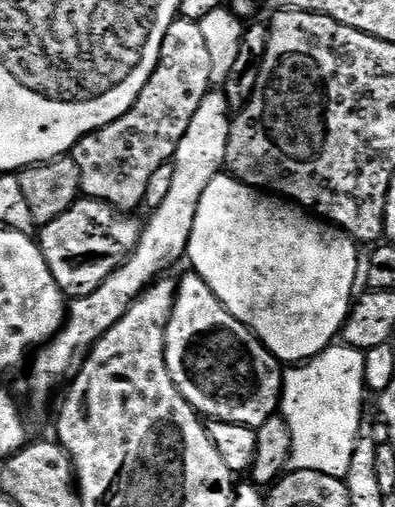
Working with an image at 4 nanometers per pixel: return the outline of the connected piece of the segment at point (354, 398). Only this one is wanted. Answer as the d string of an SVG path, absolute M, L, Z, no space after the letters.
M332 344L302 364L295 364L283 376L283 400L281 416L291 429L293 466L297 470L325 472L325 476L346 479L349 460L353 460L355 445L359 439L359 427L364 425L363 394L365 395L365 353L352 346Z

